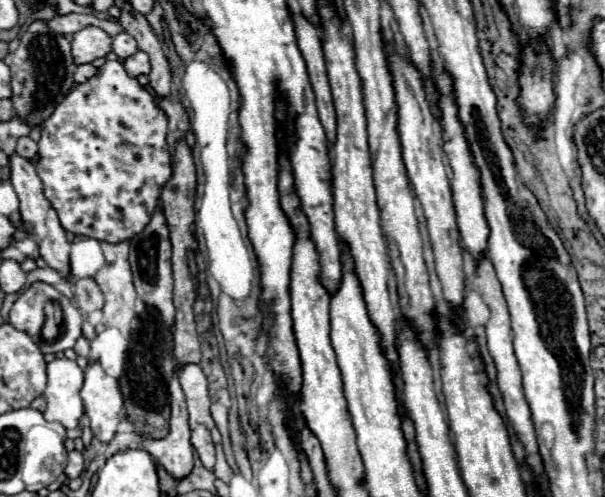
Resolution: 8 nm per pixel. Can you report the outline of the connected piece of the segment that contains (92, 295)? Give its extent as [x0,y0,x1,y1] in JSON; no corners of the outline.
[72,278,104,314]

